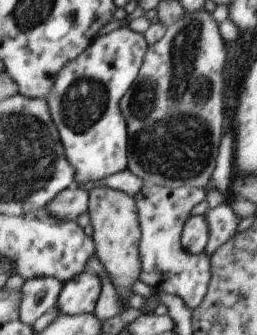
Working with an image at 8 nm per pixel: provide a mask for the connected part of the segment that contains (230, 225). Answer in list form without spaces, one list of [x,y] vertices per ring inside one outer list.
[[[222,202],[214,209],[205,211],[206,221],[208,221],[209,235],[205,253],[210,256],[227,241],[230,241],[238,233],[240,217],[234,213],[234,209],[226,202]]]

